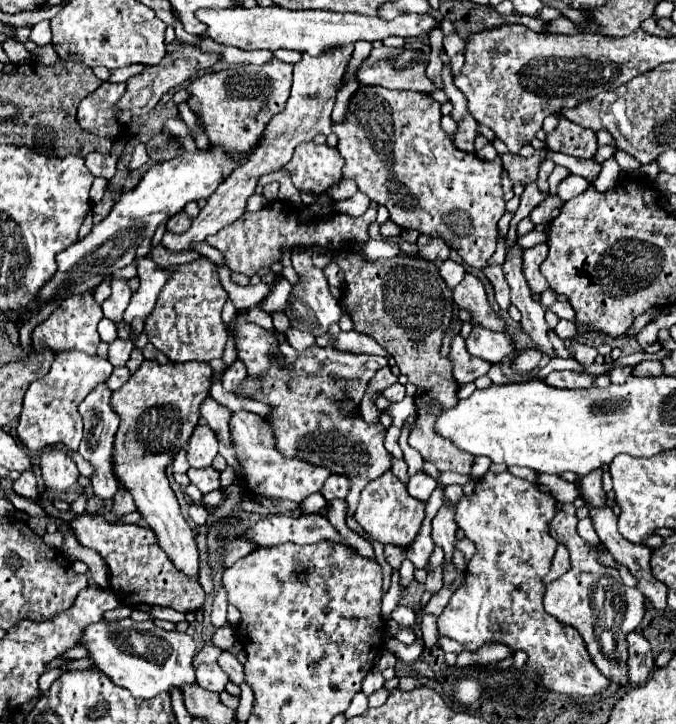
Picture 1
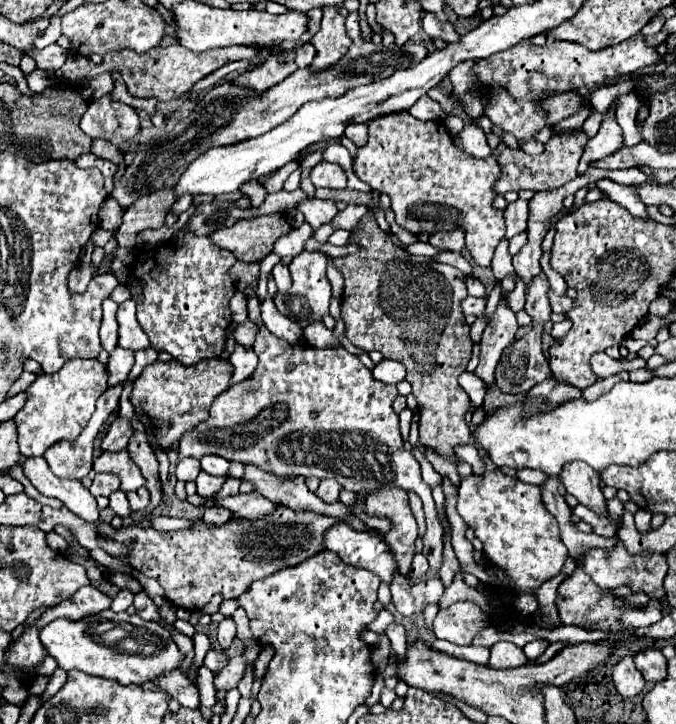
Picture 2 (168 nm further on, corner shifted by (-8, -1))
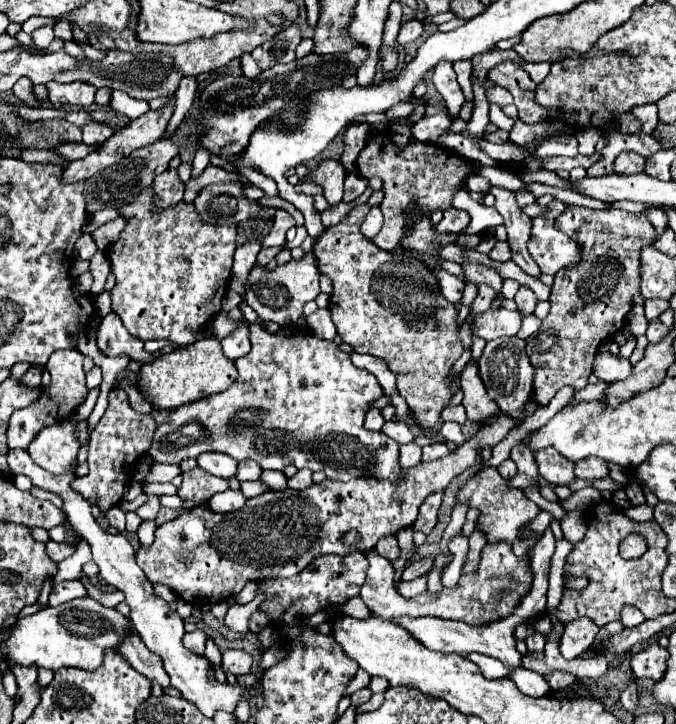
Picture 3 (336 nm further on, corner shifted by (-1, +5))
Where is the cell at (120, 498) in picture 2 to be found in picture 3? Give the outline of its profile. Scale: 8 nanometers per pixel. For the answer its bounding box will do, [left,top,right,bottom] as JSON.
[105,504,125,532]

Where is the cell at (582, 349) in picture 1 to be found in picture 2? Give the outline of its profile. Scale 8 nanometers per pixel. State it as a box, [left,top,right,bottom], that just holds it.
[590,352,646,378]

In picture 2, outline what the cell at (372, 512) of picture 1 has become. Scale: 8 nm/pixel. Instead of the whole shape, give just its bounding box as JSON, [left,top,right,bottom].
[366,488,416,576]

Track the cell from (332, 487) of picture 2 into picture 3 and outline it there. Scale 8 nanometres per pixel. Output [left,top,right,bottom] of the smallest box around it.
[289,470,313,490]

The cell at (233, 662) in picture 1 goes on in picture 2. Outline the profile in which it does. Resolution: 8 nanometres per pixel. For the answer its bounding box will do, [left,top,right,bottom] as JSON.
[204,648,228,672]

